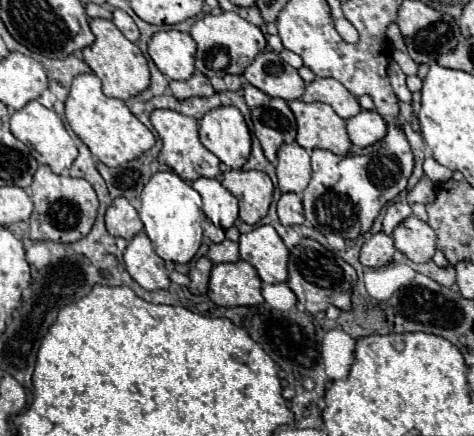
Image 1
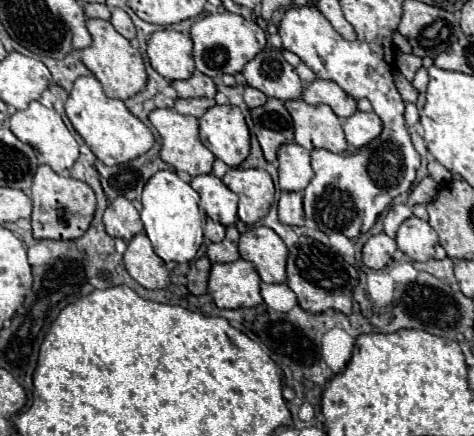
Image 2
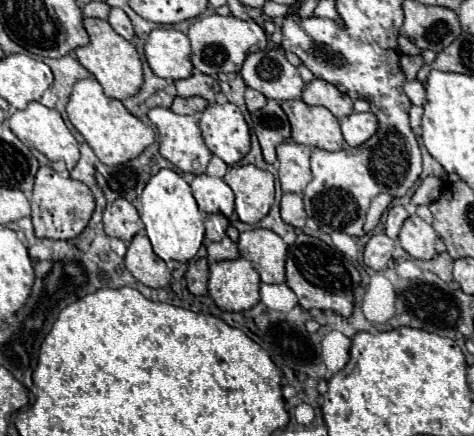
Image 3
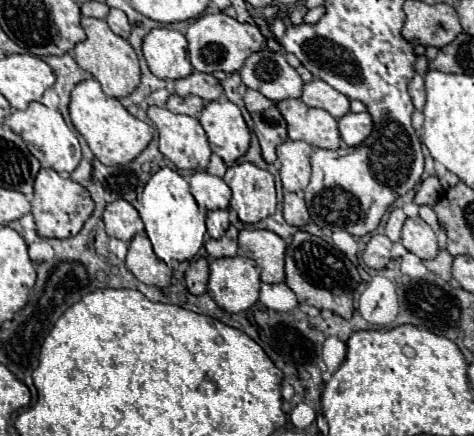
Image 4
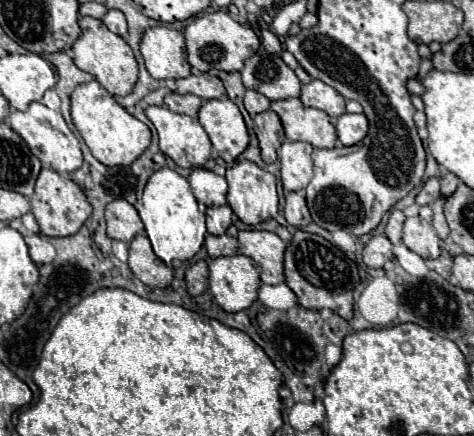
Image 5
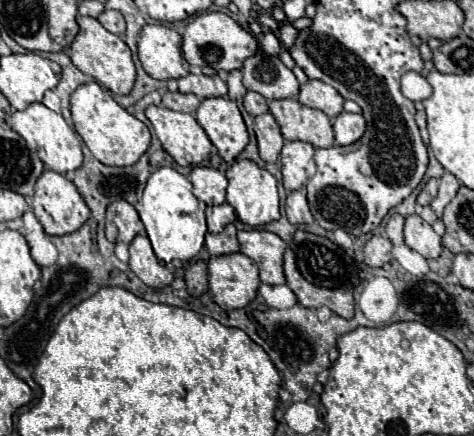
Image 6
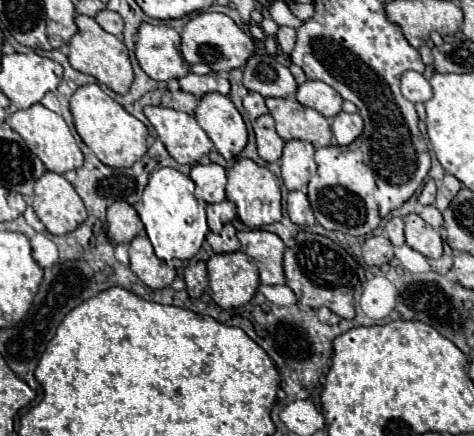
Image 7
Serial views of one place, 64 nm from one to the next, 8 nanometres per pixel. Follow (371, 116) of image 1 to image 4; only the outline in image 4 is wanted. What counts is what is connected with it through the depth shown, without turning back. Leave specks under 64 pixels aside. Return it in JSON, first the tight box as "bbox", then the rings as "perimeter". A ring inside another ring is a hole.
{"bbox":[338,112,372,146],"perimeter":[[[348,112],[346,116],[342,116],[338,120],[338,126],[340,126],[340,136],[342,140],[348,144],[348,146],[358,146],[362,144],[368,134],[372,132],[372,116],[368,112],[362,112],[362,114],[354,114],[354,112]]]}

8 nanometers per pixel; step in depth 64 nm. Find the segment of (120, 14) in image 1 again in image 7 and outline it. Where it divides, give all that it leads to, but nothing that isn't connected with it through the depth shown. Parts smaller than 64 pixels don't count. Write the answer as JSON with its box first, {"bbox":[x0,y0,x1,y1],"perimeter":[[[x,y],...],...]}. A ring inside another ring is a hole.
{"bbox":[94,10,124,36],"perimeter":[[[102,10],[102,12],[98,12],[96,16],[94,16],[94,20],[106,30],[106,32],[110,32],[110,34],[114,34],[114,36],[122,36],[122,28],[124,28],[124,20],[122,20],[122,16],[118,14],[118,12],[112,12],[112,10]]]}

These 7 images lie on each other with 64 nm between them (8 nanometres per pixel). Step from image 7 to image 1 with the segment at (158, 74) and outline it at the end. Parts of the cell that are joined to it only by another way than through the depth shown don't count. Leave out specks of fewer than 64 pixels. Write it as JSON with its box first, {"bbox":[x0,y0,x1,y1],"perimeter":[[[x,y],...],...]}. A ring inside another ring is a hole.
{"bbox":[148,30,196,80],"perimeter":[[[164,30],[154,34],[148,42],[148,54],[170,80],[188,80],[194,74],[196,42],[186,32]]]}

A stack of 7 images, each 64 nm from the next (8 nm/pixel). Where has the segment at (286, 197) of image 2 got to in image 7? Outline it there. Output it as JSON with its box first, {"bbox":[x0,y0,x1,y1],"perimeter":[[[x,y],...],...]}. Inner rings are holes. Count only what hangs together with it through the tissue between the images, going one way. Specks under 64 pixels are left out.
{"bbox":[286,190,316,226],"perimeter":[[[294,190],[288,194],[288,204],[286,204],[286,210],[288,210],[288,216],[294,224],[298,226],[314,226],[316,224],[316,218],[310,210],[310,204],[308,204],[308,198],[304,192],[300,190]]]}

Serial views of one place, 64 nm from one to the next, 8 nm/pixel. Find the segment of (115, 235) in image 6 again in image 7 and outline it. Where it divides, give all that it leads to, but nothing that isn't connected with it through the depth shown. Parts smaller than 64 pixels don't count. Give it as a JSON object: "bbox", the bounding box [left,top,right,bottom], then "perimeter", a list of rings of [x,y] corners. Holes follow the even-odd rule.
{"bbox":[107,200,144,246],"perimeter":[[[124,200],[114,202],[107,209],[108,238],[112,244],[124,244],[128,246],[134,236],[138,236],[144,230],[144,224],[140,224],[138,212]]]}

